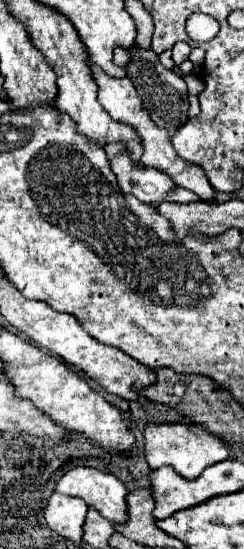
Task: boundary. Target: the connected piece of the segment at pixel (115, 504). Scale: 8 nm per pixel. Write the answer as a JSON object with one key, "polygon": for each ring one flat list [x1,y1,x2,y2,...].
{"polygon":[[73,468,55,486,55,492,77,496,113,524,127,520,127,488,113,474,95,468]]}

